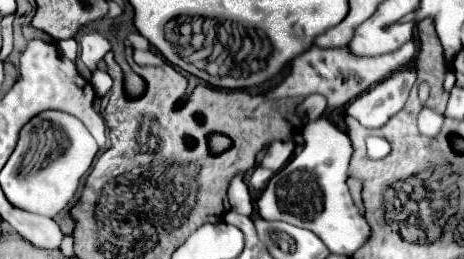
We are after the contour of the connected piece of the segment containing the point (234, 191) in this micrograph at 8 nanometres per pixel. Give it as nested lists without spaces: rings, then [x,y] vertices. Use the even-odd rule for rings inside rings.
[[[235,176],[229,184],[229,202],[231,202],[231,208],[237,210],[239,214],[245,214],[249,216],[253,206],[251,206],[251,196],[249,196],[249,190],[243,182],[241,176]]]

